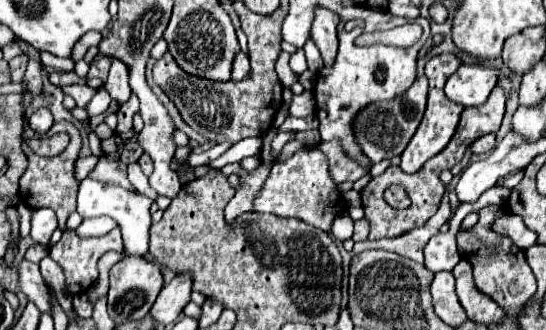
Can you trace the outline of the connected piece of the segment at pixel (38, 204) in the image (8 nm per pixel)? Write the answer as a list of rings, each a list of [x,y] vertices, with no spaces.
[[[67,121],[55,122],[50,130],[47,132],[53,135],[55,133],[65,132],[70,136],[70,144],[66,146],[66,150],[54,158],[42,158],[38,154],[34,154],[30,150],[28,144],[24,144],[24,154],[28,156],[28,170],[24,172],[24,176],[20,178],[20,198],[22,202],[32,210],[36,208],[52,208],[58,216],[58,228],[64,232],[66,230],[66,220],[68,216],[76,210],[76,192],[78,192],[78,180],[74,176],[74,166],[76,166],[76,160],[78,160],[78,154],[80,154],[80,148],[82,148],[82,138],[80,138],[80,132],[74,124]]]

